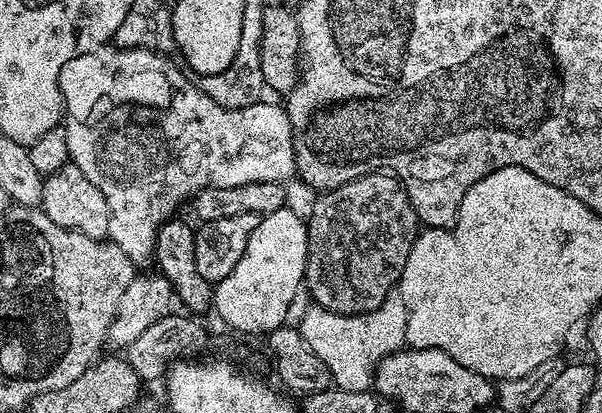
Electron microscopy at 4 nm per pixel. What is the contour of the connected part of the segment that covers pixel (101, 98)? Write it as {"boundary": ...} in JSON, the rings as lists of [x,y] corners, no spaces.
{"boundary":[[[108,43],[65,61],[59,72],[59,90],[63,96],[61,128],[70,164],[76,165],[81,175],[105,197],[109,215],[107,237],[129,255],[136,267],[143,267],[154,258],[160,229],[178,214],[175,212],[179,205],[186,201],[188,204],[194,194],[203,189],[249,183],[287,183],[297,173],[295,130],[282,104],[260,103],[244,109],[228,109],[202,93],[171,59],[151,49],[120,49]]]}

